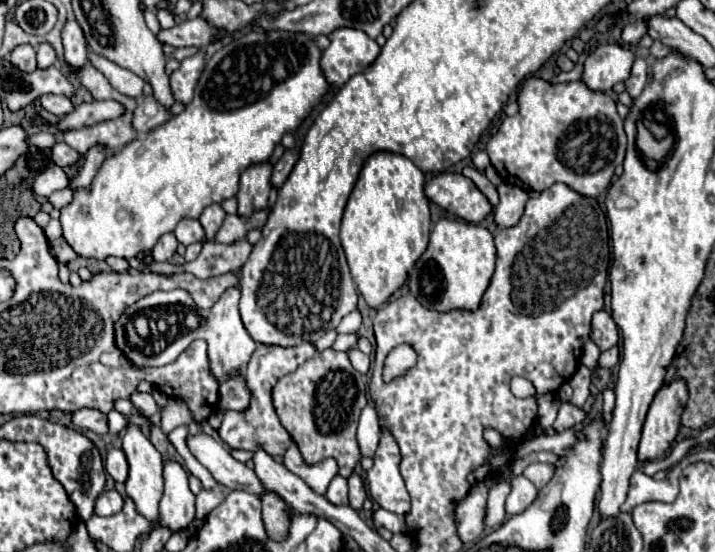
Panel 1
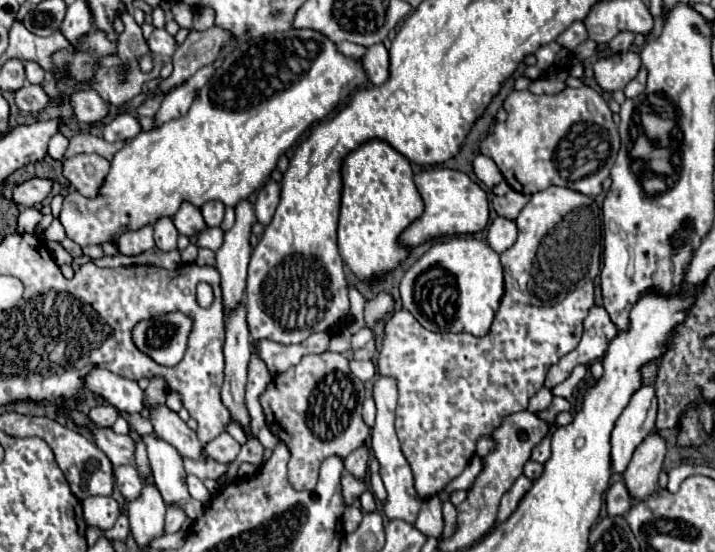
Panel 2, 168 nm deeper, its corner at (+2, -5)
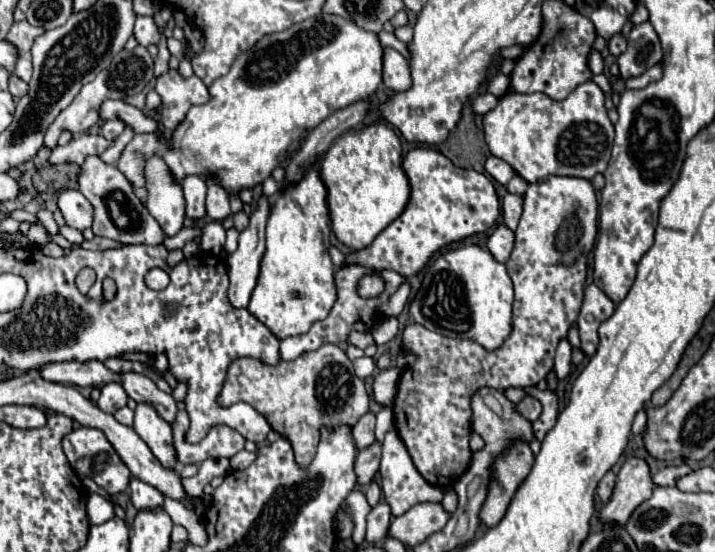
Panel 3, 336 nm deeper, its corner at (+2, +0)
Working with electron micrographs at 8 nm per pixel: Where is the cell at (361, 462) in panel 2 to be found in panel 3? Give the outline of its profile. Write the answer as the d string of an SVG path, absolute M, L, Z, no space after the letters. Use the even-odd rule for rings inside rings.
M369 412L365 414L365 418L361 418L361 422L357 422L357 426L353 426L353 440L357 450L365 450L375 442L375 416Z

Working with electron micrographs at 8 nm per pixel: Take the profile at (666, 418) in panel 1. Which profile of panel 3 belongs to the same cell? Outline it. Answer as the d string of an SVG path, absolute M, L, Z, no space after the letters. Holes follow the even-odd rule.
M631 456L623 462L617 484L613 490L613 498L601 508L603 522L621 522L625 524L631 512L653 494L653 478L647 462L643 458Z

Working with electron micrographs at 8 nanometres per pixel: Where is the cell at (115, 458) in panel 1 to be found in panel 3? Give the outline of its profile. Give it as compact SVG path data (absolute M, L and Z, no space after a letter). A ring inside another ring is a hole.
M131 478L129 490L131 490L131 502L137 510L163 504L163 494L157 488L149 486L147 482L141 482L139 478Z

